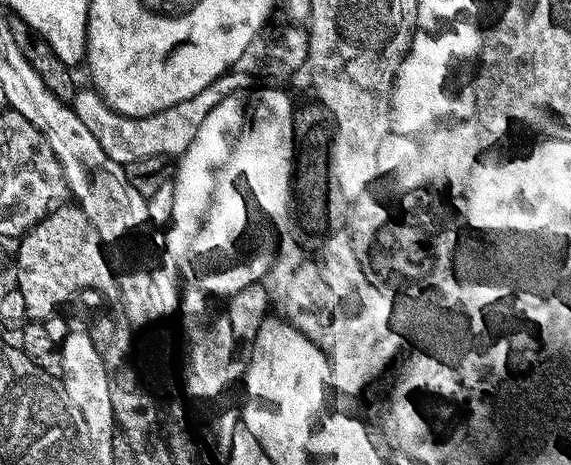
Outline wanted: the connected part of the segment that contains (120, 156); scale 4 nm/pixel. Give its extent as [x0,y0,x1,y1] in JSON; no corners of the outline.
[70,70,254,165]

